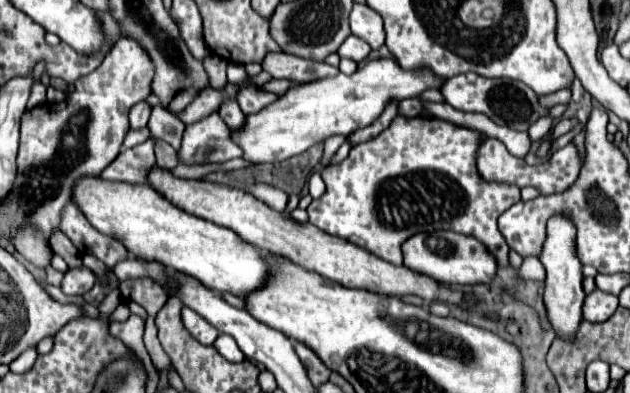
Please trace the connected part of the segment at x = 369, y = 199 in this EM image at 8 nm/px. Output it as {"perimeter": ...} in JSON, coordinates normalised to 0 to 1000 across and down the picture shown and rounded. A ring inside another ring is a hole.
{"perimeter":[[[633,290],[602,346],[579,366],[560,372],[541,417],[513,427],[510,448],[519,468],[519,483],[510,504],[490,519],[490,565],[525,601],[538,601],[586,636],[624,677],[640,672],[637,621],[656,595],[668,585],[719,585],[767,616],[792,667],[792,682],[802,682],[808,677],[808,626],[789,580],[789,555],[827,509],[827,483],[824,473],[773,463],[760,448],[757,382],[770,351],[773,346],[767,336],[725,321],[700,300],[646,300]]]}

